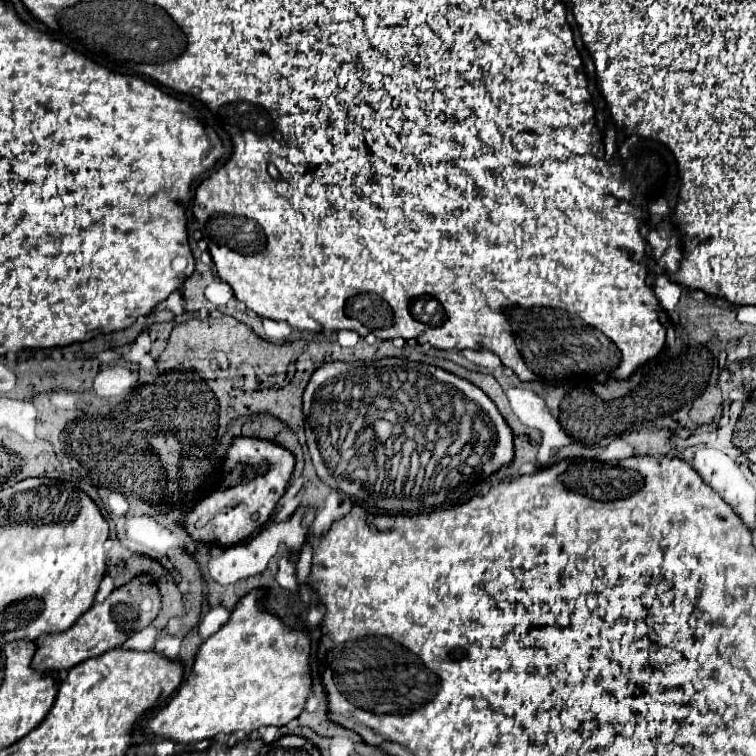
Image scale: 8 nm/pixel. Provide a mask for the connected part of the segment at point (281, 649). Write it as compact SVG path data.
M252 591L242 597L226 625L200 645L190 675L168 705L148 721L144 735L192 745L220 731L252 733L268 725L282 727L302 713L310 693L310 639L302 629L288 629L270 615L260 603L262 595Z

